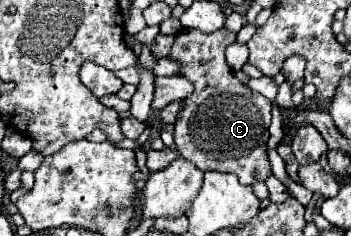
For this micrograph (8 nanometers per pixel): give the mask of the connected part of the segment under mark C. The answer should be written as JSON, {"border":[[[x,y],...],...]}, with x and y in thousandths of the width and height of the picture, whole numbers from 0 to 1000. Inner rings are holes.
{"border":[[[644,114],[610,140],[519,123],[501,148],[479,242],[513,275],[513,318],[553,360],[553,386],[519,419],[519,470],[496,521],[496,606],[507,648],[575,725],[667,733],[695,784],[718,784],[775,742],[758,657],[775,428],[667,326],[638,242],[644,199],[667,174],[672,140]]]}

